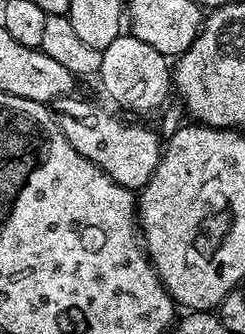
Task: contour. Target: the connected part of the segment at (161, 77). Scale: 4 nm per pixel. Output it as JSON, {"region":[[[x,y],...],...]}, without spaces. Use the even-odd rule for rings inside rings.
{"region":[[[130,33],[120,34],[102,51],[101,69],[97,77],[106,93],[129,111],[158,110],[168,100],[166,97],[173,85],[168,58]]]}

